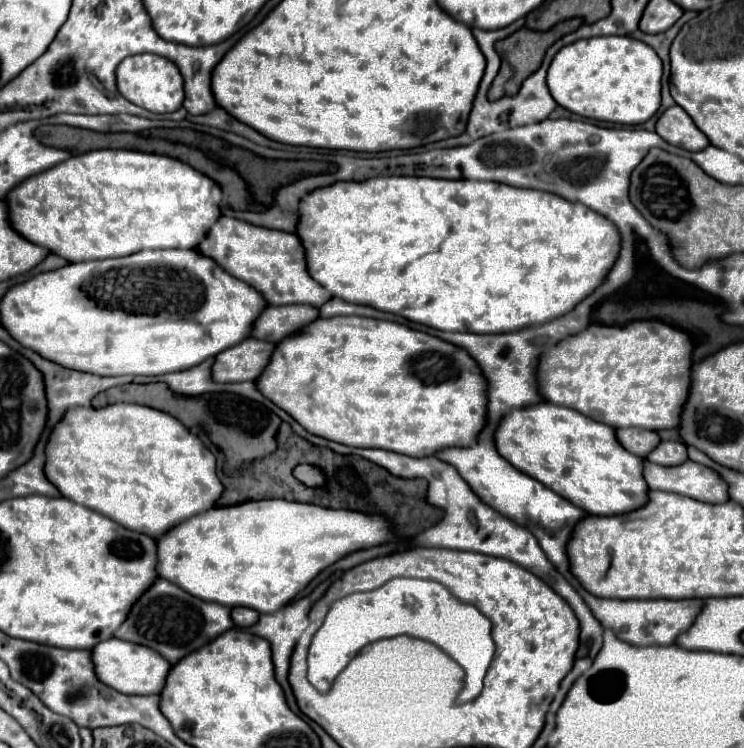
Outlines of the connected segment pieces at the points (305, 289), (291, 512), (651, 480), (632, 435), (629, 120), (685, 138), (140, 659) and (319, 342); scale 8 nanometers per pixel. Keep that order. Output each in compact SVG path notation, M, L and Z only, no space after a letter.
M222 215L200 241L198 251L214 259L230 275L262 293L268 305L306 303L312 307L322 307L328 299L332 299L332 295L308 275L304 247L294 233L256 227L246 221Z
M284 499L246 501L230 507L214 507L194 519L186 519L156 539L158 577L170 579L174 585L190 591L190 595L226 607L252 607L258 613L274 613L282 609L300 589L304 589L324 567L342 559L346 553L392 541L386 519L368 517L354 511L334 511L308 503L292 503Z
M644 461L644 479L650 489L680 493L684 497L706 501L706 503L724 503L728 501L726 483L714 475L712 469L686 461L678 467L662 467L650 461Z
M626 427L626 429L616 429L616 437L620 441L620 445L638 455L638 457L646 457L658 443L660 437L654 431L648 429L640 429L640 427Z
M590 37L562 47L548 69L548 89L558 105L564 109L598 121L620 125L640 125L660 109L660 77L662 61L652 47L632 37Z
M678 105L666 109L658 117L656 133L666 143L672 143L672 145L682 147L686 151L702 151L706 145L710 145L706 135L702 135L702 131L694 125L690 115Z
M116 637L98 643L98 647L90 651L90 655L94 655L94 669L98 671L98 679L102 679L108 687L114 687L116 691L122 693L134 693L134 695L160 693L164 687L164 679L170 671L170 663L166 663L166 659L162 659L162 655L158 655L156 651L120 641Z
M354 315L314 319L314 323L308 323L306 327L302 327L302 331L282 339L282 343L276 343L274 355L270 357L266 371L254 383L268 401L272 401L280 409L284 409L308 433L324 437L328 441L336 441L336 443L348 441L346 445L350 445L350 447L374 447L374 449L386 449L386 451L394 451L394 453L402 453L402 455L410 455L410 457L428 457L446 447L470 447L472 443L476 443L476 435L482 431L482 427L486 423L486 379L482 377L478 363L462 347L454 347L452 343L446 343L446 341L432 337L428 333L422 333L422 331L414 331L414 329L394 323L394 321L354 317Z

